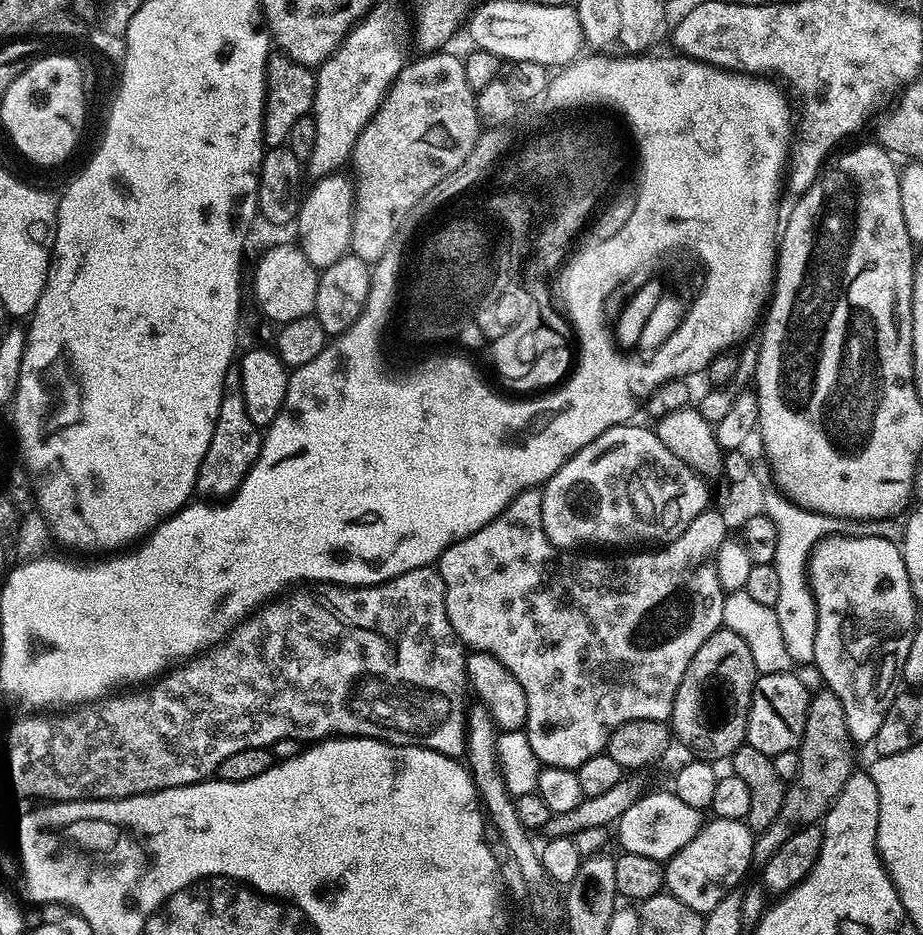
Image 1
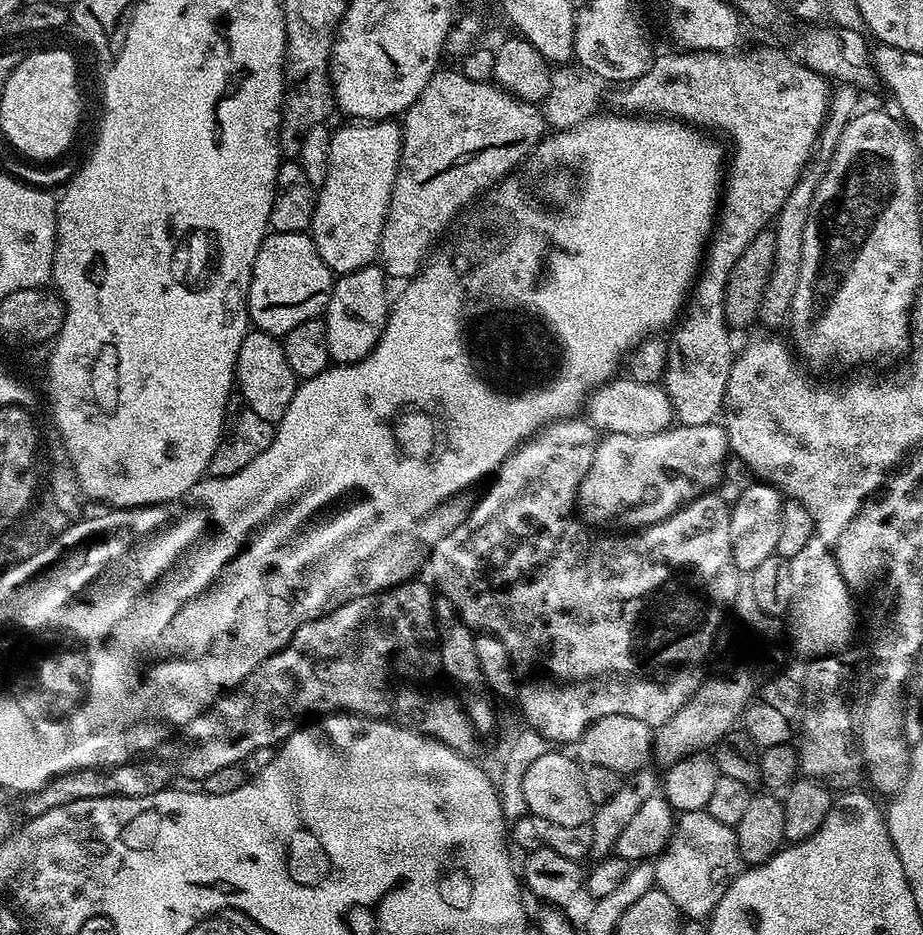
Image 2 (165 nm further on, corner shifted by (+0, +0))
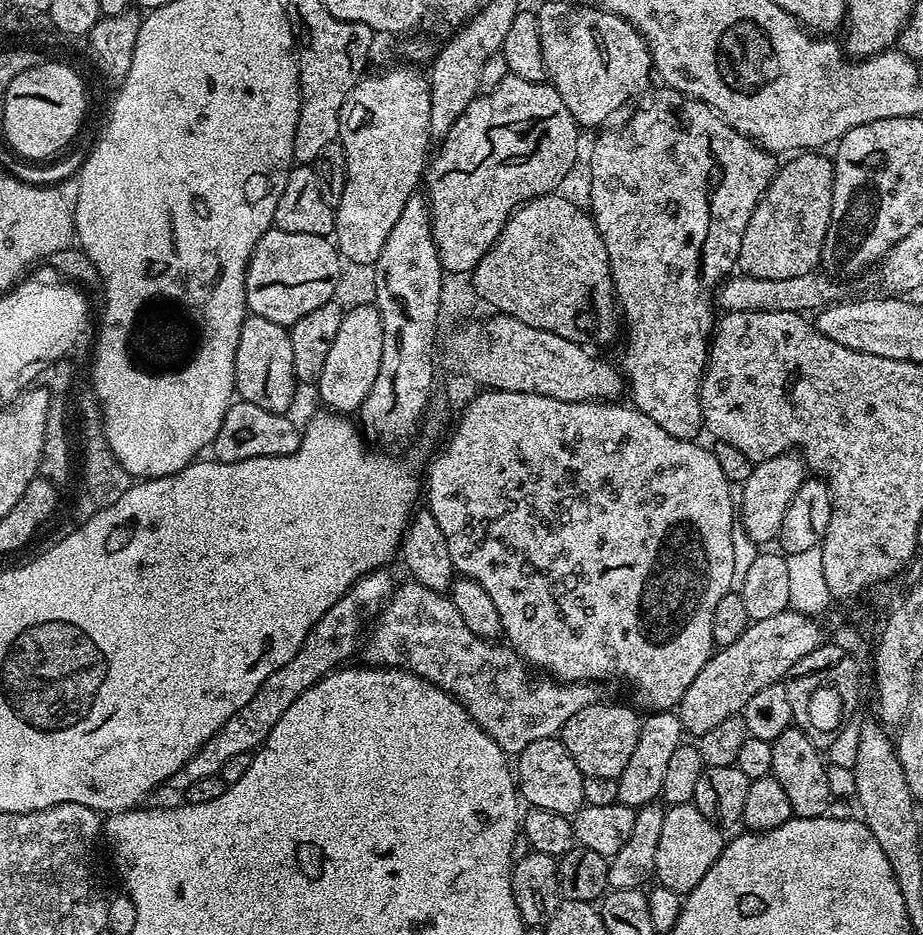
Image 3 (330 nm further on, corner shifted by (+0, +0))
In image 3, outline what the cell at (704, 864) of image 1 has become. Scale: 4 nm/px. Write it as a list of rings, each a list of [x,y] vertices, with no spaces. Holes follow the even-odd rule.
[[[693,803],[673,804],[664,813],[662,830],[658,834],[658,854],[654,854],[654,880],[659,887],[687,894],[702,882],[706,870],[714,866],[714,862],[722,854],[726,843],[721,829],[712,824]]]

